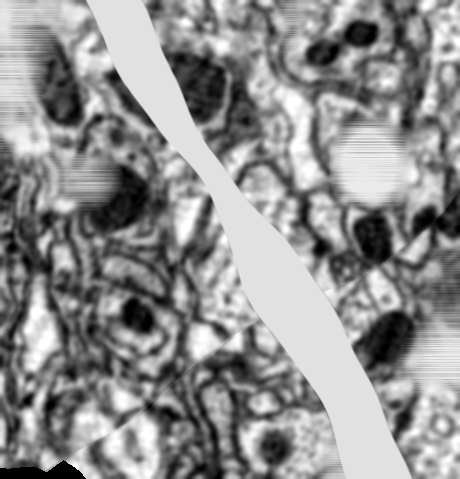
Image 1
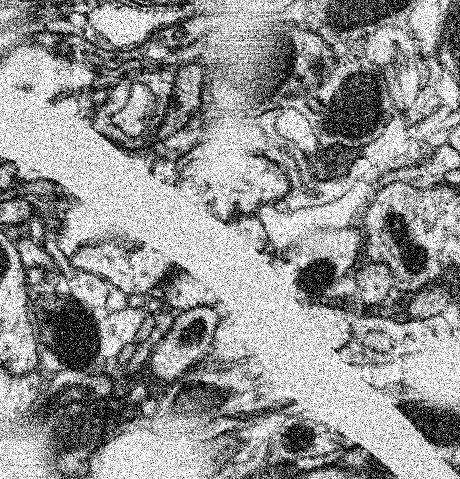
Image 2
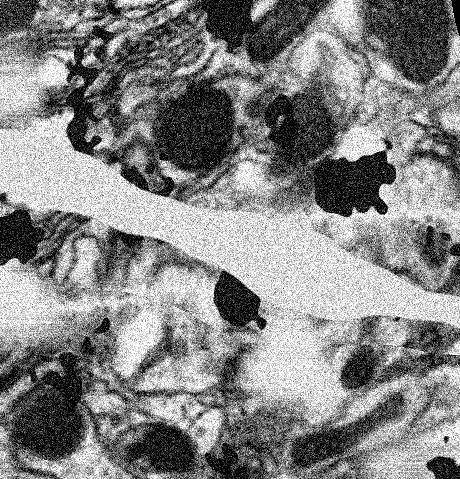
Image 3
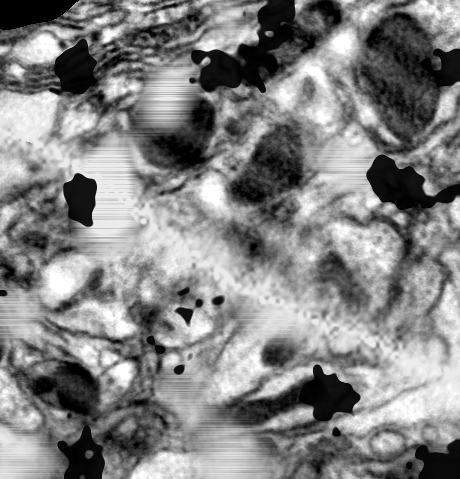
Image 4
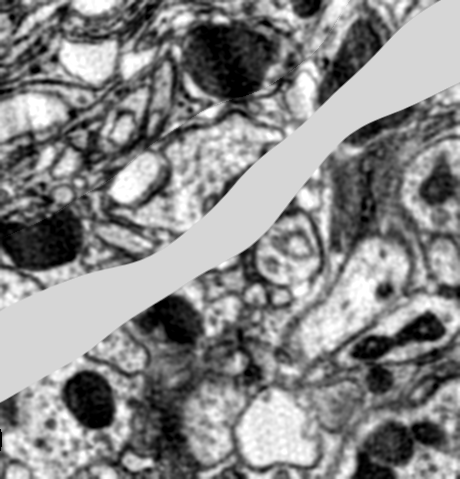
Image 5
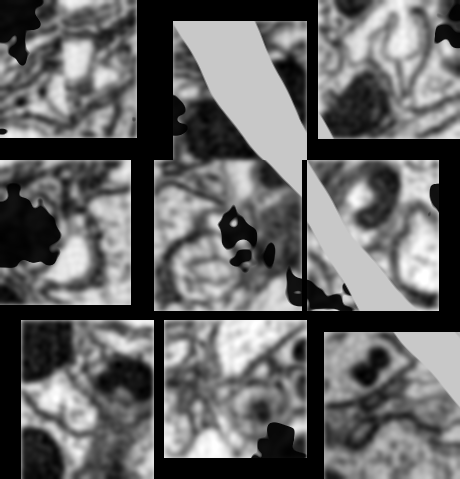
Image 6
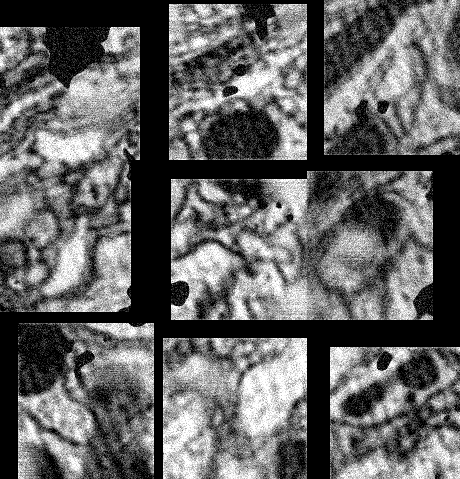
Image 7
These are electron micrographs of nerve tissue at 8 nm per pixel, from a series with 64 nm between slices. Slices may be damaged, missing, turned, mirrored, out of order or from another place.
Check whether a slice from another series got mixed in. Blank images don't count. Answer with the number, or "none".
none

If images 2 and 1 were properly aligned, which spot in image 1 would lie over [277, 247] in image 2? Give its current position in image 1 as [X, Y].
[331, 183]

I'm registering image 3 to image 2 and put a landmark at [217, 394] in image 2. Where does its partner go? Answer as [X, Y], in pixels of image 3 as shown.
[329, 440]

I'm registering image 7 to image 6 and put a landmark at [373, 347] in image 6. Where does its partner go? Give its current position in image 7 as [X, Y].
[416, 364]

